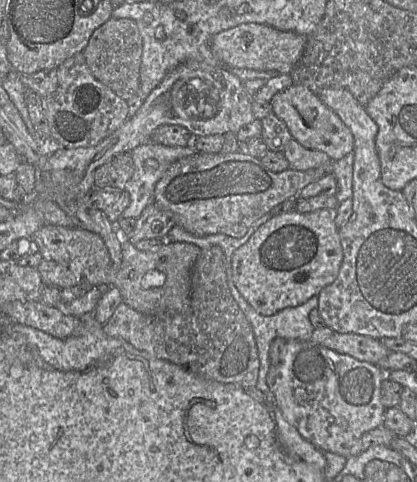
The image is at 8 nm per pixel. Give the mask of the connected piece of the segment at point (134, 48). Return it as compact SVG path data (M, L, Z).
M111 17L93 32L83 55L93 75L127 101L139 90L142 51L143 41L136 22Z

